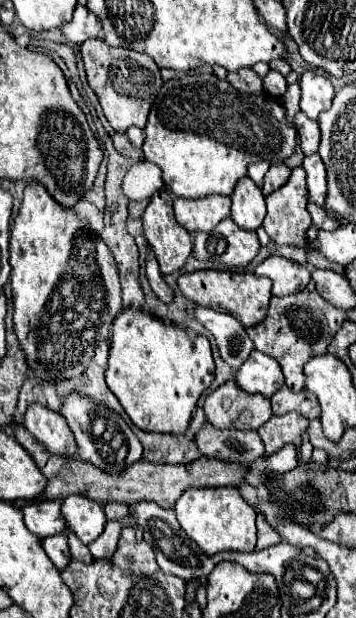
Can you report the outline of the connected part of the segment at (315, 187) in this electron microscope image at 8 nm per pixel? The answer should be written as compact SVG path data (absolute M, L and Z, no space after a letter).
M318 153L304 157L302 167L306 169L308 177L308 203L316 203L316 205L324 205L324 197L326 197L326 169L322 159L318 157Z

